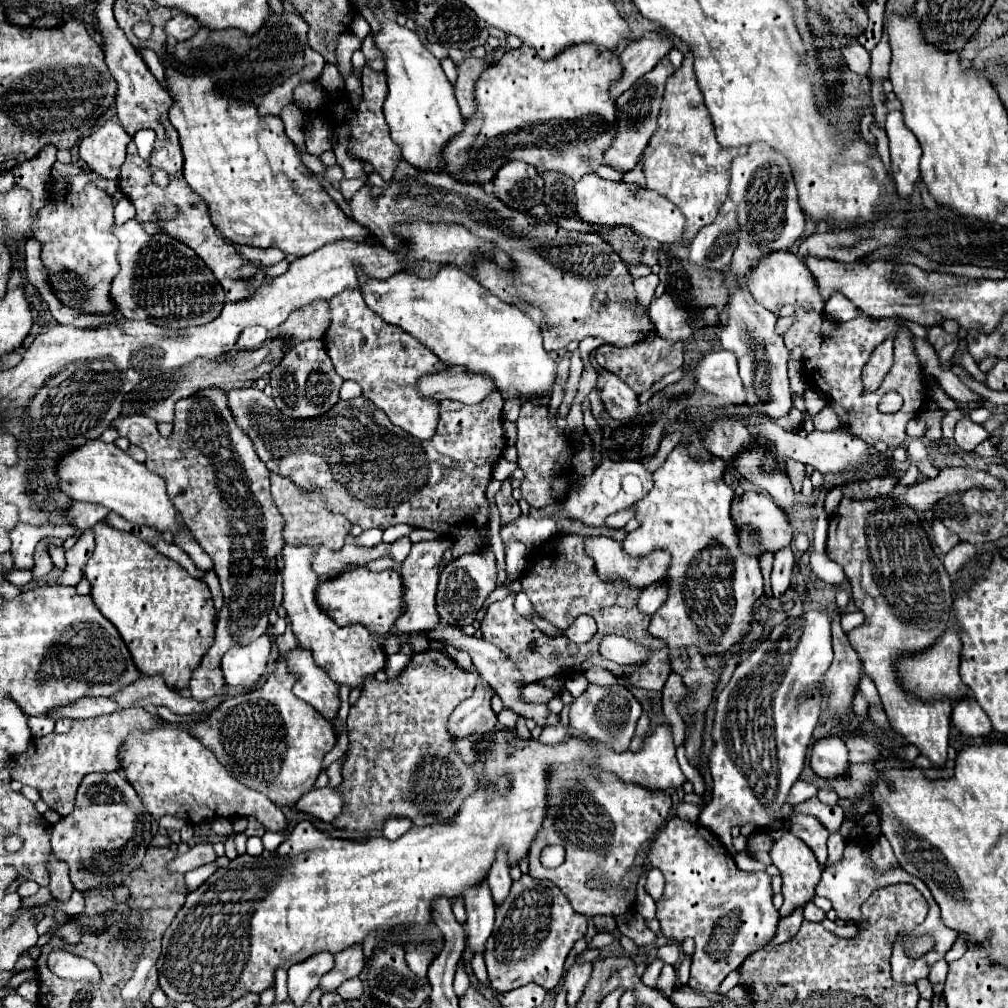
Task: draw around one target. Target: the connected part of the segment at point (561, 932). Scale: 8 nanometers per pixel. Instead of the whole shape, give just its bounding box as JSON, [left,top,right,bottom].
[485,875,587,993]

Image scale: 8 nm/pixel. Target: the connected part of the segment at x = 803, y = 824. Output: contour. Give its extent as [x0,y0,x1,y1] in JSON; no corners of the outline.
[789,813,829,865]

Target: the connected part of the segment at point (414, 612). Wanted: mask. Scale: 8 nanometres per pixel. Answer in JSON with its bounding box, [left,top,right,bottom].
[393,541,451,635]

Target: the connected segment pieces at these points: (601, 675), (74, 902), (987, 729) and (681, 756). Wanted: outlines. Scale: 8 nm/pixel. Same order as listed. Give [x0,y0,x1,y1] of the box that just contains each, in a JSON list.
[[585,667,617,685],[53,891,85,917],[951,695,993,737],[677,745,705,793]]

